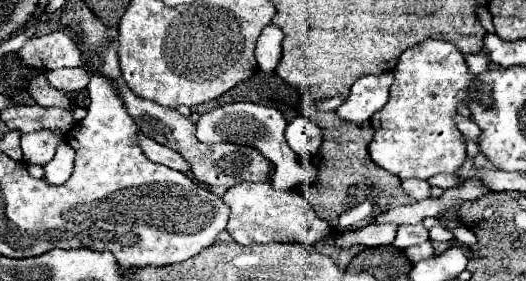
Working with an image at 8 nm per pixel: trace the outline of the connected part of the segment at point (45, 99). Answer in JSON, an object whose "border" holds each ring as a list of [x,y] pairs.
{"border":[[[43,72],[31,80],[29,92],[31,92],[31,96],[35,98],[35,102],[37,102],[39,106],[61,106],[61,108],[71,108],[71,110],[73,110],[73,118],[75,118],[77,122],[85,116],[85,108],[75,106],[75,104],[67,98],[65,92],[59,92],[59,90],[55,90],[55,88],[49,88],[47,78],[45,78]]]}

